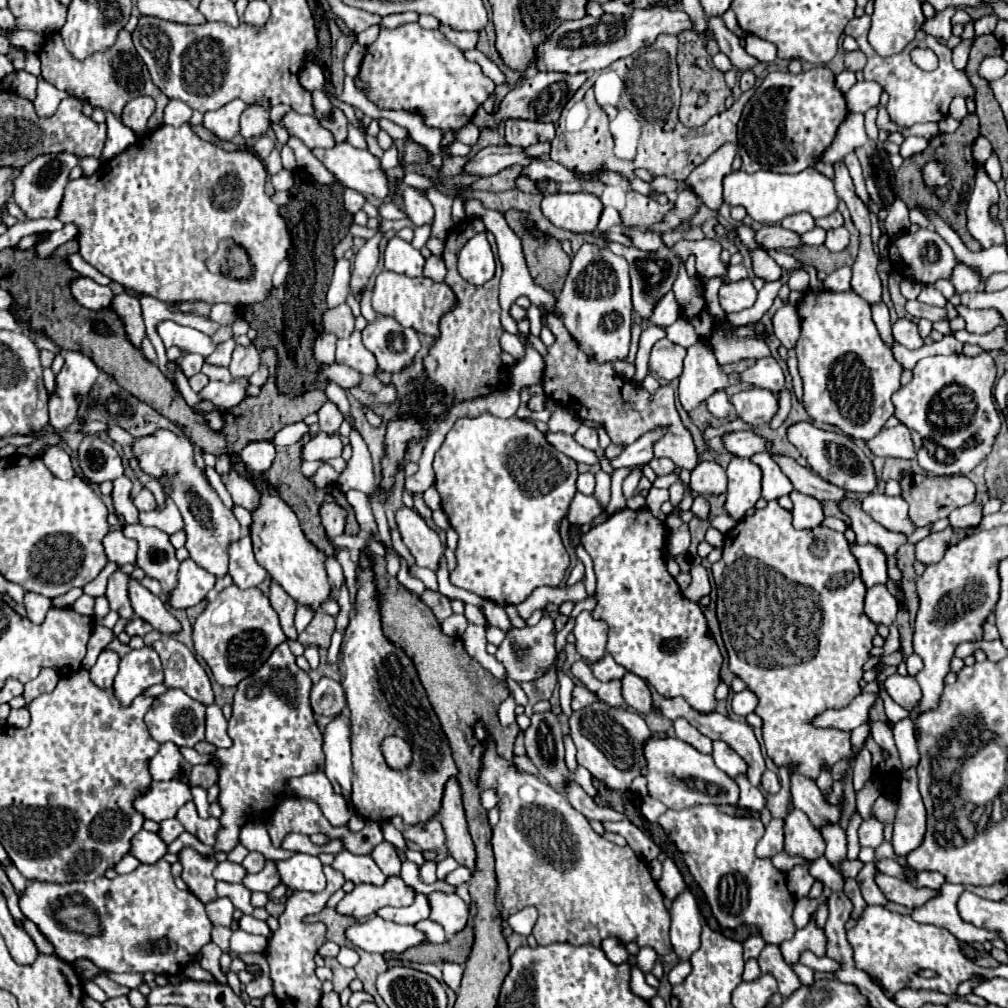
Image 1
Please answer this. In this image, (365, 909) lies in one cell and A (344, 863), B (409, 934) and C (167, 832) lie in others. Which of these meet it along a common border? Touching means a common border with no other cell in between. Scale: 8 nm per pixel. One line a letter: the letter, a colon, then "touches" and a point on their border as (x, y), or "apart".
A: touches (372, 883)
B: touches (366, 917)
C: apart

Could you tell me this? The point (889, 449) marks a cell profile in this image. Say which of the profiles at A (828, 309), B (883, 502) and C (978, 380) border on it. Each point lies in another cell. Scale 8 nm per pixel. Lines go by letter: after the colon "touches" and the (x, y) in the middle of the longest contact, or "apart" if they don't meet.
A: touches (875, 435)
B: apart
C: touches (911, 437)

